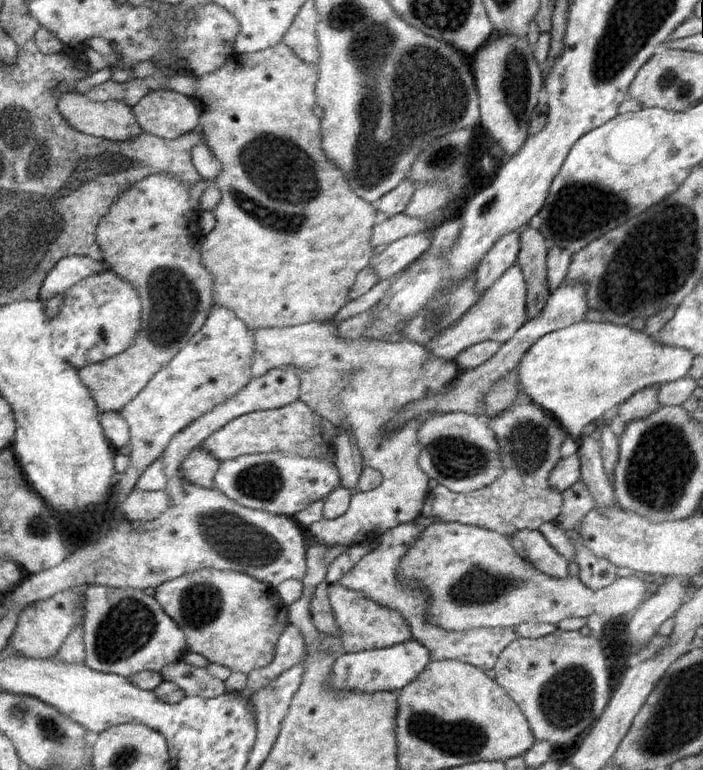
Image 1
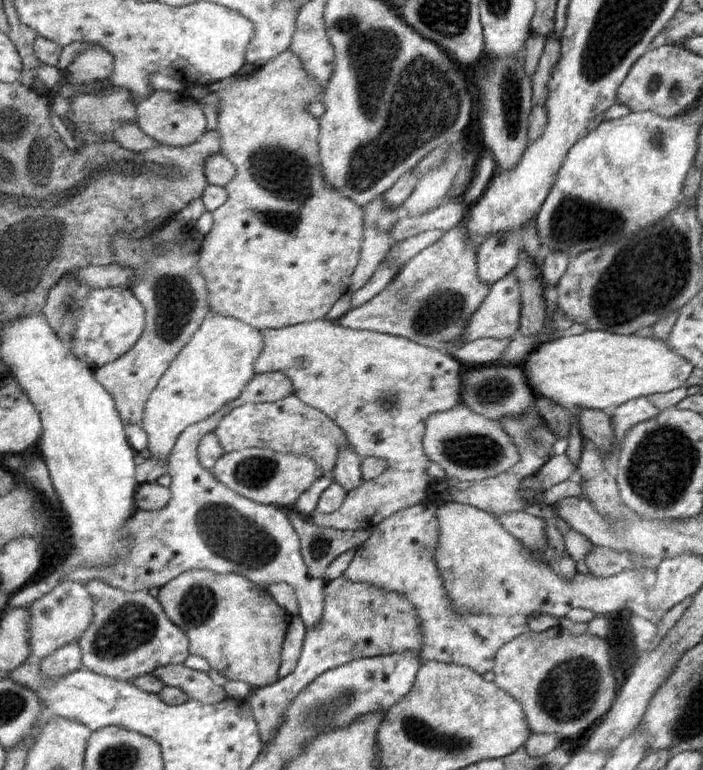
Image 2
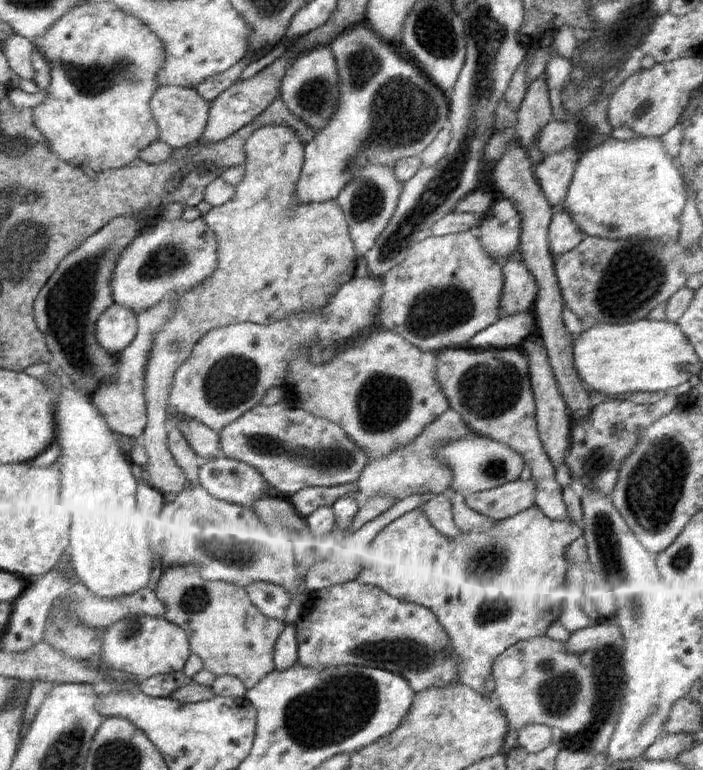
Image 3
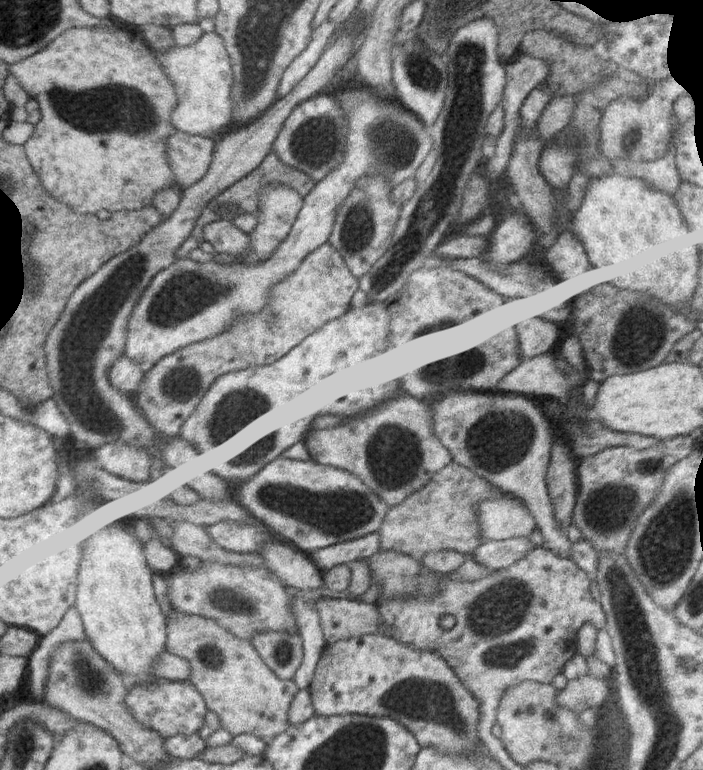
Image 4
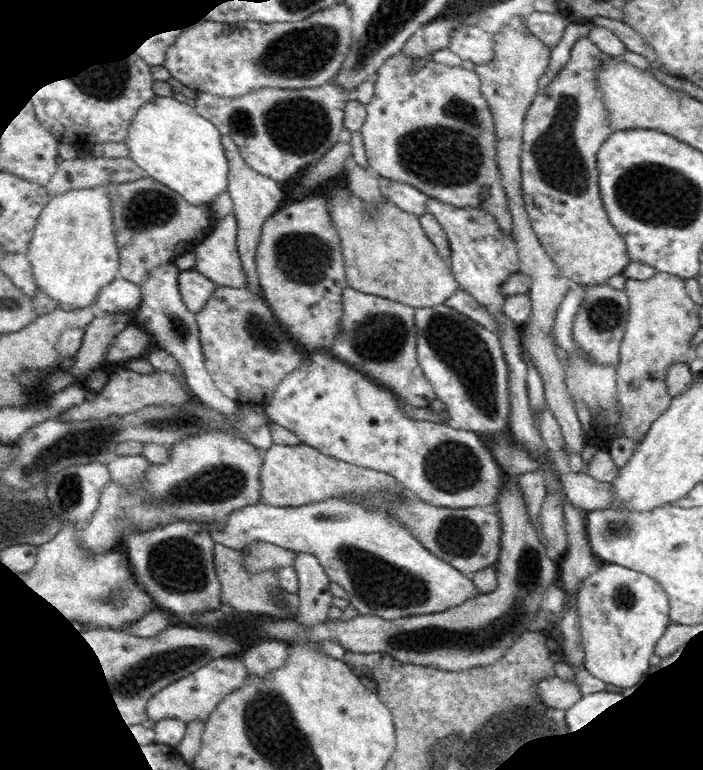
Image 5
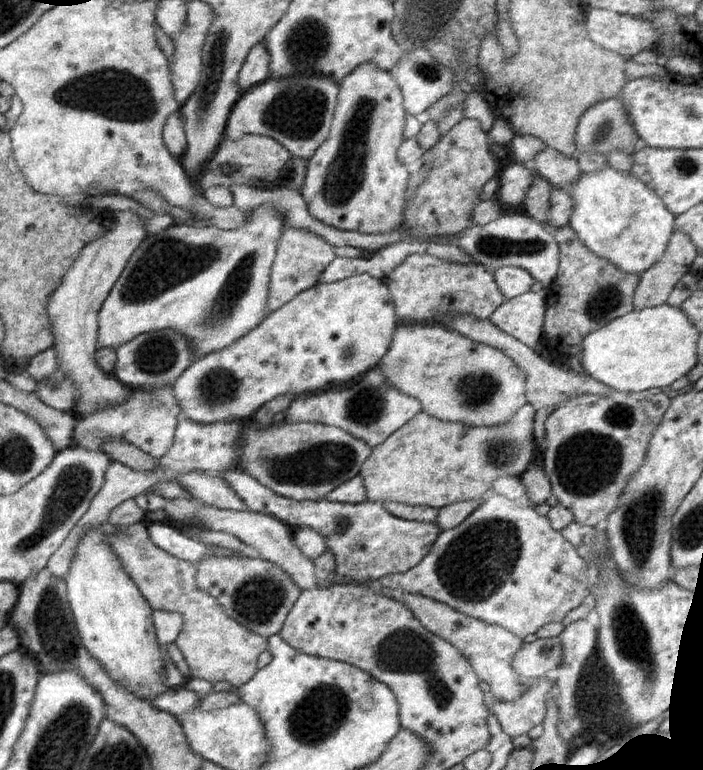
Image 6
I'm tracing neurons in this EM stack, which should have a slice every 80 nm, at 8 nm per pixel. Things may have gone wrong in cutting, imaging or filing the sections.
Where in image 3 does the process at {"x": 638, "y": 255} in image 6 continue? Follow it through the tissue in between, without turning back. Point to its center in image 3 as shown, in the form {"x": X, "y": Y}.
{"x": 623, "y": 190}

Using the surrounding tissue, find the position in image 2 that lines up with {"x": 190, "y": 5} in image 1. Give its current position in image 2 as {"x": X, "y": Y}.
{"x": 196, "y": 10}

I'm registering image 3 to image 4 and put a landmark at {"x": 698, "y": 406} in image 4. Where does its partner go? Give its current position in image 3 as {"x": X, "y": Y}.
{"x": 681, "y": 363}

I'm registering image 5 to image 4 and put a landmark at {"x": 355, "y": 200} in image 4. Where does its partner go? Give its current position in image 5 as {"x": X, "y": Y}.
{"x": 201, "y": 495}

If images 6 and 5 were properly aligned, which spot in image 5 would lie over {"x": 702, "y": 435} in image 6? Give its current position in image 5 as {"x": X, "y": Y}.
{"x": 211, "y": 47}

